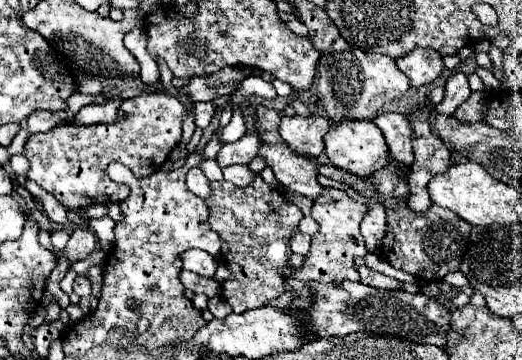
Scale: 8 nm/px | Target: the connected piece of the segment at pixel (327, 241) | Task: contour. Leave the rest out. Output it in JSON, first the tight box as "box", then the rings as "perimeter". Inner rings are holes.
{"box":[271,189,367,309],"perimeter":[[[325,189],[325,193],[319,197],[319,201],[313,203],[313,209],[311,209],[313,219],[319,223],[319,231],[313,235],[313,243],[311,243],[307,261],[293,277],[287,277],[287,291],[279,299],[271,301],[271,305],[279,307],[279,309],[299,307],[299,305],[307,307],[311,303],[311,293],[307,289],[307,285],[311,281],[319,281],[319,283],[339,283],[343,279],[359,281],[359,273],[355,271],[353,259],[367,255],[365,243],[363,243],[363,237],[359,231],[359,223],[365,213],[367,213],[365,203],[359,205],[345,191]],[[295,297],[301,297],[301,299],[295,299]]]}

